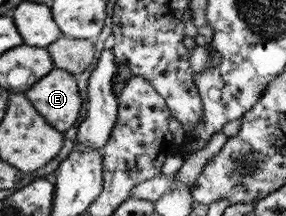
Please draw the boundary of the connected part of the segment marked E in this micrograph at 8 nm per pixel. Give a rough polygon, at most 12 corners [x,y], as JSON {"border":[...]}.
{"border":[[49,70],[24,95],[60,133],[82,108],[74,76]]}

